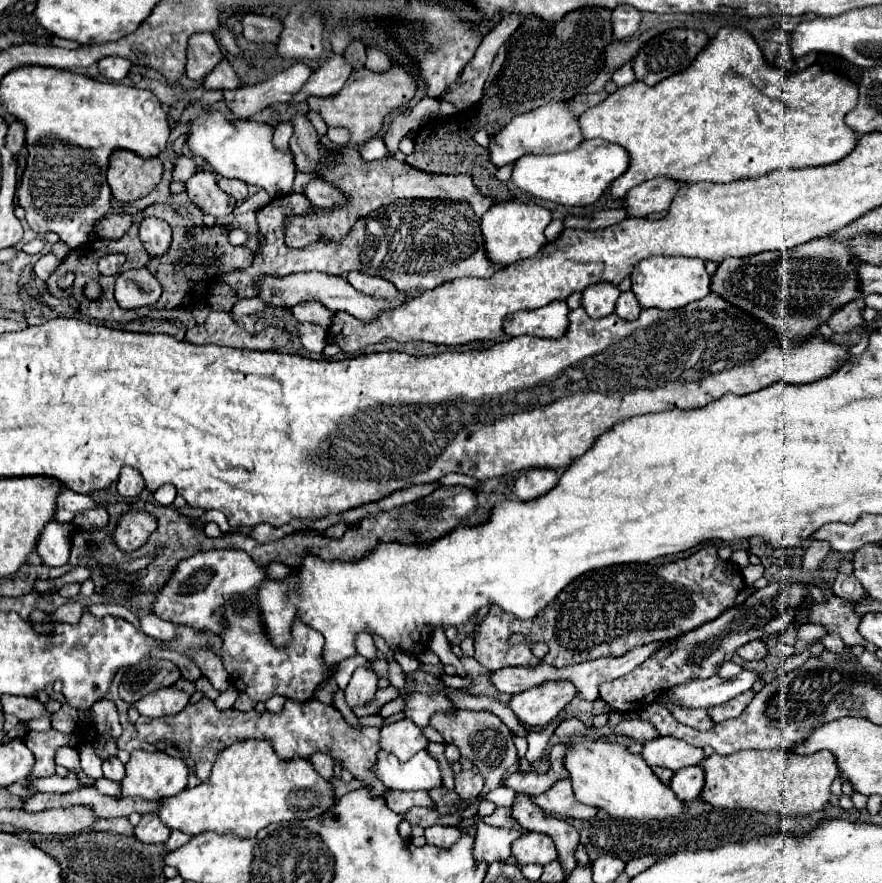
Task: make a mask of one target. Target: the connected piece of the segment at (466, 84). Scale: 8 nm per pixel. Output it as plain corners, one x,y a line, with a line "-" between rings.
508,17
504,21
500,21
480,43
480,47
476,49
476,55
472,57
472,61
462,69
458,81
454,85
448,87
448,91
444,95
438,97
438,101
448,101
452,103
458,111
462,111
464,107
474,105
476,101
480,101
482,97
482,87
484,81
488,77
488,71
492,67
492,59
496,55
496,51
506,43
506,39
510,37
510,33
516,31
516,27
520,25
520,19
516,17

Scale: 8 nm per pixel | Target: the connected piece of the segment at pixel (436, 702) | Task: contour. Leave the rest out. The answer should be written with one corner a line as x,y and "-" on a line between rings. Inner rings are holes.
406,689
402,695
404,699
404,715
410,717
416,725
420,727
426,727
428,725
428,719
438,713
438,711
452,711
452,703
440,695
440,693
420,693
416,689

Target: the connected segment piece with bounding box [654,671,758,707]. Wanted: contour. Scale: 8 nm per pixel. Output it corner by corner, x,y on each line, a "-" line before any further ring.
742,671
738,677
732,677
732,679
722,679
714,675
708,679
686,681
684,685
674,685
672,689
668,689
654,703
660,703
668,695
670,703
676,707
714,707
752,689
756,679
758,679
758,673

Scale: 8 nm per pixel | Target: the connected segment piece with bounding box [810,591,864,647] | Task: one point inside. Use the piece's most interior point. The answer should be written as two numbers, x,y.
838,616

